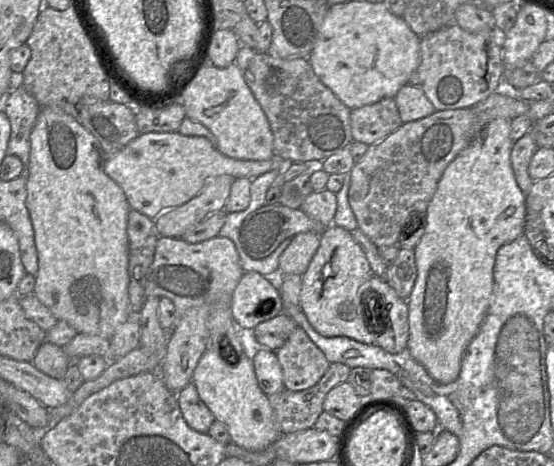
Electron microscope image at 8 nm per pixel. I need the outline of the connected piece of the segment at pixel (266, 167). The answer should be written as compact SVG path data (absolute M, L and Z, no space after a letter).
M177 131L148 132L139 134L113 156L107 156L104 172L122 189L130 208L153 219L191 200L203 189L207 179L221 175L256 178L293 163L275 157L265 161L237 160L220 153L203 136L183 136Z

